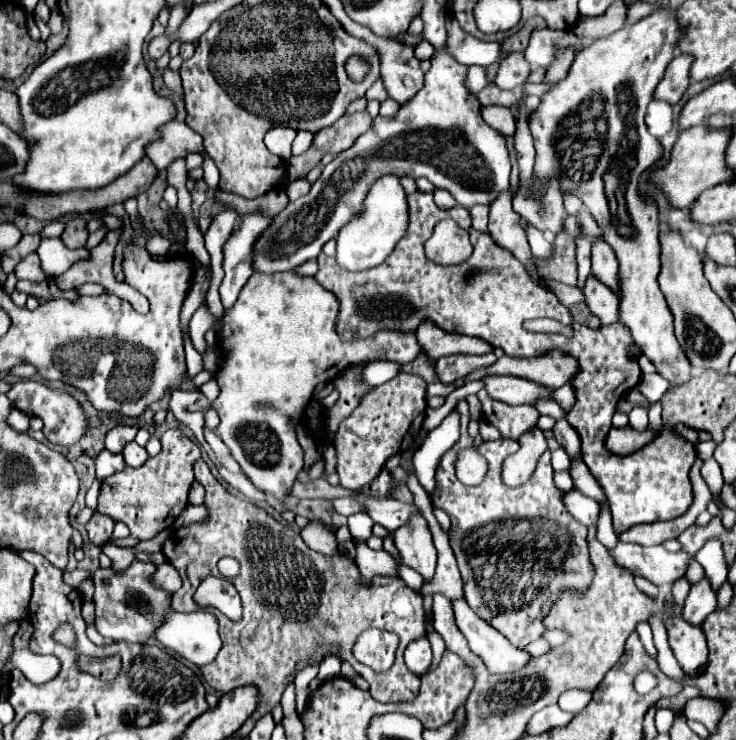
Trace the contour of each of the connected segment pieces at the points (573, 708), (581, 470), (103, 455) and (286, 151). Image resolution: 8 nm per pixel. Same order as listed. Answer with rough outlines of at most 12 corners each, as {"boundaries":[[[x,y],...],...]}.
{"boundaries":[[[565,691],[559,707],[569,713],[581,711],[591,699],[591,693]],[[571,459],[573,487],[595,501],[605,501],[600,485],[583,463]],[[103,449],[95,459],[97,479],[109,475],[125,467],[123,455]],[[273,127],[264,143],[273,155],[287,161],[297,131]]]}

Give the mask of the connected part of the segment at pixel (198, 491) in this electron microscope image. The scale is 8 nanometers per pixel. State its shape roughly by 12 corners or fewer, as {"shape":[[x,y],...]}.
{"shape":[[199,481],[191,485],[189,503],[201,505],[205,489]]}

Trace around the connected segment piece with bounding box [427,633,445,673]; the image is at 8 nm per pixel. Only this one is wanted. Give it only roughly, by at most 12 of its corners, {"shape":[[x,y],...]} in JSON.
{"shape":[[431,633],[429,641],[433,647],[433,663],[427,673],[439,667],[445,643],[439,633]]}

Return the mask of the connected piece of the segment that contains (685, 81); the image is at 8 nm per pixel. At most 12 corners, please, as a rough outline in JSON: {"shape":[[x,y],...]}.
{"shape":[[677,55],[653,97],[677,103],[689,85],[693,57]]}

